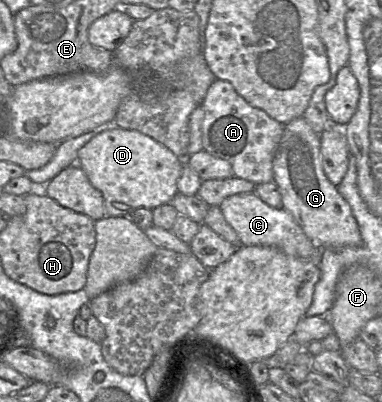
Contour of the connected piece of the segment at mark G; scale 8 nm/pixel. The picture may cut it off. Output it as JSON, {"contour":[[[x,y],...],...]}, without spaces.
{"contour":[[[303,117],[284,125],[273,158],[273,181],[282,197],[282,207],[302,228],[304,234],[321,248],[340,249],[362,244],[358,224],[351,207],[326,177],[320,155],[320,136]]]}

